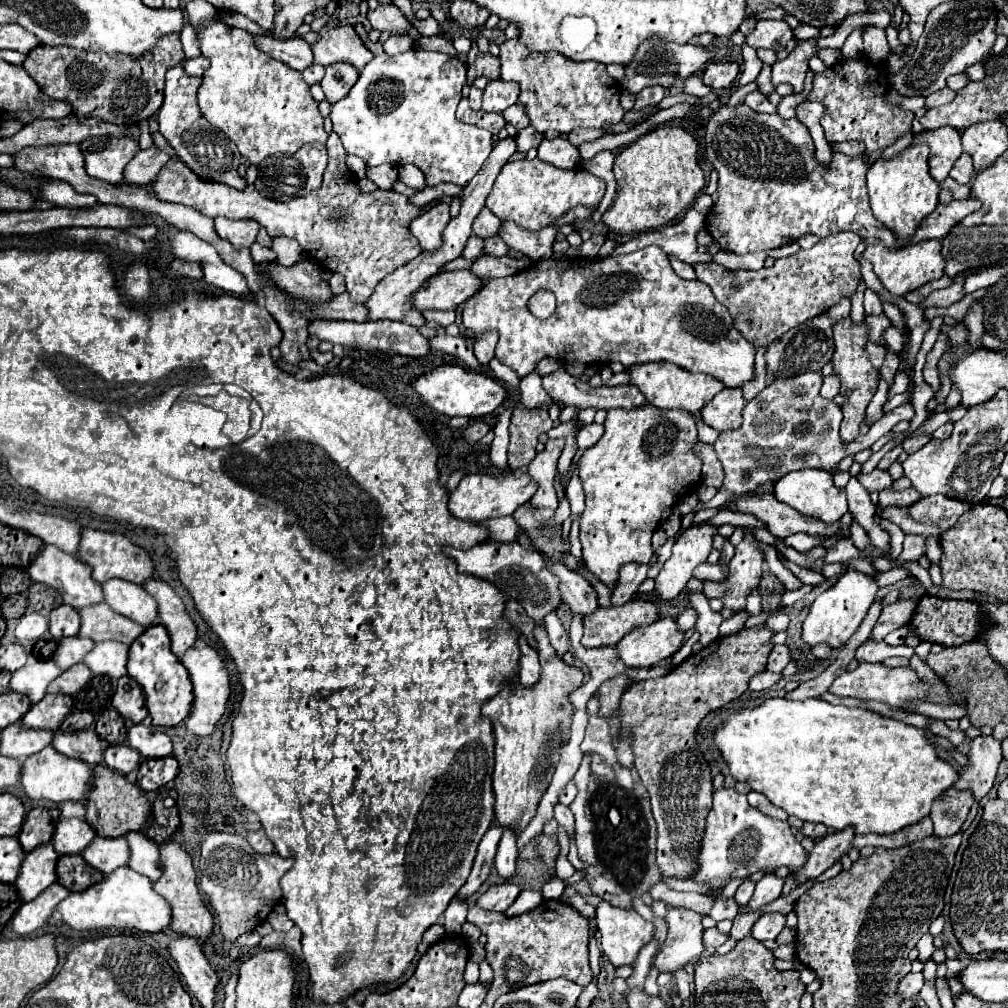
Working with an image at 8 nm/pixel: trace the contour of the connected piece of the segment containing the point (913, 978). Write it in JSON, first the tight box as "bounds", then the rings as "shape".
{"bounds":[898,972,924,998],"shape":[[[910,972],[910,974],[904,976],[904,980],[900,982],[898,994],[904,996],[904,998],[912,998],[912,996],[916,996],[916,994],[920,992],[922,986],[924,986],[924,976],[922,976],[922,972],[918,972],[918,974]]]}

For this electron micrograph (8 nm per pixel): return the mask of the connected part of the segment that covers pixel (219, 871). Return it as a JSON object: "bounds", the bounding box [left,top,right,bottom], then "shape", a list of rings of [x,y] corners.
{"bounds":[200,832,294,940],"shape":[[[208,832],[202,842],[202,854],[200,854],[200,888],[210,900],[212,912],[218,916],[220,932],[226,940],[236,940],[240,934],[254,930],[258,924],[266,920],[266,916],[274,910],[274,906],[282,898],[282,890],[278,886],[278,880],[290,870],[294,864],[292,858],[282,858],[280,854],[260,854],[252,850],[252,846],[236,834],[224,834],[224,832]]]}

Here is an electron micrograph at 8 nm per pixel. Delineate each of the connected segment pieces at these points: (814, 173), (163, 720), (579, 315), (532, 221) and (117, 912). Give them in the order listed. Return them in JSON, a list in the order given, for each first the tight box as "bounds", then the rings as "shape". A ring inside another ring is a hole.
[{"bounds":[704,104,900,254],"shape":[[[744,104],[722,106],[710,116],[704,130],[704,156],[714,166],[720,178],[720,196],[706,216],[706,230],[712,234],[722,250],[734,254],[760,252],[780,248],[792,240],[798,240],[804,234],[816,234],[824,238],[842,230],[852,230],[860,238],[880,238],[888,248],[896,248],[900,244],[896,234],[872,216],[866,192],[868,164],[862,160],[862,156],[852,158],[836,152],[830,168],[824,168],[814,160],[812,138],[808,134],[808,128],[800,120],[784,120],[778,114],[758,114]],[[804,154],[810,156],[810,162],[804,158]]]},{"bounds":[128,624,194,728],"shape":[[[162,624],[148,628],[140,636],[140,640],[136,640],[136,644],[130,646],[128,674],[142,686],[146,694],[146,706],[148,706],[154,726],[166,726],[166,728],[178,726],[190,714],[190,708],[194,702],[192,682],[184,664],[172,654],[170,636]]]},{"bounds":[462,246,756,388],"shape":[[[646,246],[644,250],[636,250],[636,252],[630,252],[630,254],[622,254],[622,256],[616,256],[616,258],[596,258],[596,260],[588,260],[588,258],[562,258],[558,262],[554,262],[552,258],[550,260],[542,260],[542,262],[534,262],[530,268],[514,274],[514,276],[506,276],[506,278],[494,278],[494,280],[488,280],[484,284],[484,288],[472,296],[466,304],[464,304],[464,310],[462,310],[462,322],[464,322],[464,328],[468,330],[474,330],[476,334],[480,332],[488,332],[488,330],[498,330],[500,334],[500,340],[498,340],[498,346],[496,346],[496,358],[510,366],[520,378],[534,372],[536,364],[542,360],[542,358],[554,358],[554,360],[562,360],[564,364],[566,362],[572,362],[572,360],[578,360],[582,364],[612,364],[612,362],[620,362],[624,368],[630,368],[634,364],[646,364],[646,362],[658,362],[658,360],[664,360],[664,362],[674,362],[676,366],[688,370],[688,372],[702,372],[702,374],[710,374],[714,378],[718,378],[720,382],[724,382],[728,388],[736,388],[736,386],[742,386],[744,382],[750,382],[754,380],[754,354],[756,354],[756,348],[752,344],[748,344],[748,340],[744,340],[744,336],[734,328],[734,320],[728,312],[726,306],[722,306],[718,300],[714,300],[712,296],[712,290],[700,282],[700,280],[682,280],[676,276],[676,272],[672,270],[670,262],[668,262],[668,256],[662,248],[658,246]],[[538,290],[552,290],[556,294],[556,310],[554,314],[548,318],[548,320],[538,320],[530,314],[530,310],[526,308],[526,302],[528,298],[538,292]]]},{"bounds":[486,158,606,230],"shape":[[[534,158],[534,160],[508,162],[498,174],[494,188],[486,198],[488,200],[486,204],[502,222],[512,220],[522,228],[540,230],[558,220],[560,216],[564,216],[570,208],[578,204],[586,206],[598,204],[604,196],[604,190],[606,184],[580,166],[572,170],[560,170],[548,162]]]},{"bounds":[58,868,170,932],"shape":[[[118,868],[118,872],[112,872],[104,876],[100,884],[94,884],[88,888],[88,892],[72,892],[64,904],[60,904],[58,912],[62,914],[64,922],[72,926],[74,930],[96,930],[96,928],[134,928],[140,932],[162,932],[170,926],[170,906],[168,902],[158,896],[152,888],[152,882],[126,868]]]}]

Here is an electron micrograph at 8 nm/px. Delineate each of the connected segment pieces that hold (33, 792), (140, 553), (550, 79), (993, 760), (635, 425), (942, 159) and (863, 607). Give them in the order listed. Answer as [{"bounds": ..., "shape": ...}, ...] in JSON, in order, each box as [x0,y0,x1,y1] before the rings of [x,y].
[{"bounds":[22,746,94,802],"shape":[[[48,746],[48,748],[44,748],[44,752],[38,752],[36,756],[30,756],[28,760],[24,760],[24,766],[22,766],[22,786],[26,790],[26,796],[32,800],[84,802],[88,798],[88,788],[92,786],[92,776],[94,776],[94,768],[90,764],[62,756],[52,746]]]},{"bounds":[78,528,154,586],"shape":[[[86,528],[82,532],[78,558],[88,562],[88,566],[92,568],[92,578],[100,584],[104,584],[110,578],[122,578],[122,580],[128,580],[128,582],[134,582],[134,584],[142,586],[146,580],[150,580],[154,576],[154,564],[152,564],[150,554],[146,550],[142,550],[140,546],[132,544],[122,534],[112,534],[112,532]]]},{"bounds":[500,38,626,134],"shape":[[[518,38],[500,44],[500,62],[502,78],[520,84],[518,102],[524,106],[530,126],[536,128],[536,132],[552,128],[556,132],[570,134],[574,128],[602,128],[618,124],[626,114],[618,104],[620,94],[616,80],[606,74],[606,66],[600,62],[576,62],[556,50],[526,50]]]},{"bounds":[956,736,1002,802],"shape":[[[978,736],[970,744],[970,768],[960,770],[956,790],[970,790],[974,802],[980,802],[994,786],[998,764],[1002,762],[1000,742],[992,736]]]},{"bounds":[580,404,702,590],"shape":[[[644,404],[640,408],[632,408],[632,410],[622,410],[622,408],[614,408],[608,412],[606,416],[606,432],[604,436],[592,446],[588,448],[582,458],[580,458],[580,480],[584,484],[584,494],[586,494],[586,510],[580,518],[580,542],[582,542],[582,552],[584,552],[584,566],[602,582],[608,586],[608,590],[612,590],[618,582],[618,570],[628,564],[628,562],[638,562],[638,564],[644,564],[652,558],[654,550],[652,550],[652,534],[654,530],[658,528],[660,520],[662,520],[662,514],[664,510],[672,508],[678,504],[678,500],[692,490],[698,488],[698,482],[700,482],[700,470],[702,470],[702,460],[698,458],[698,454],[694,452],[694,444],[698,442],[698,430],[696,430],[696,418],[686,412],[686,410],[660,410],[660,408],[654,408],[652,404]]]},{"bounds":[914,126,962,182],"shape":[[[944,126],[938,130],[928,130],[924,134],[914,136],[914,144],[930,146],[930,174],[936,182],[944,182],[954,162],[962,154],[962,142],[956,128]]]},{"bounds":[802,568,876,648],"shape":[[[848,568],[838,576],[838,580],[822,592],[814,604],[810,606],[808,618],[804,620],[804,630],[802,630],[802,640],[810,646],[816,646],[820,642],[826,642],[832,648],[840,648],[846,644],[846,640],[856,632],[860,622],[864,620],[868,608],[876,600],[876,580],[872,576],[866,576],[854,568]]]}]

